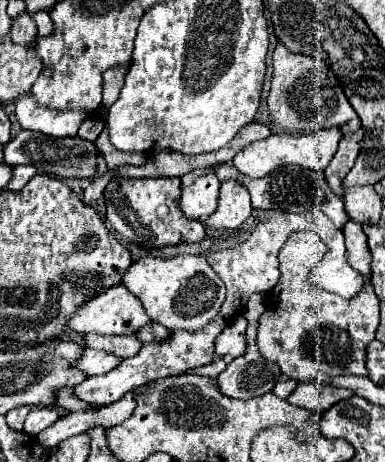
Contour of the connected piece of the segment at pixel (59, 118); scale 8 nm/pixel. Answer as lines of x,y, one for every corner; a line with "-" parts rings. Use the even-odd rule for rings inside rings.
26,92
16,102
16,120
24,130
42,132
46,136
76,136
78,128
92,114
82,110
54,110
48,106
40,106
32,92

